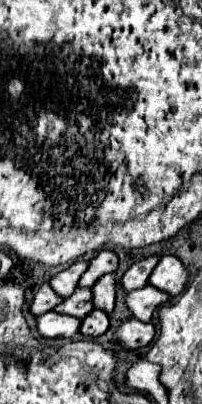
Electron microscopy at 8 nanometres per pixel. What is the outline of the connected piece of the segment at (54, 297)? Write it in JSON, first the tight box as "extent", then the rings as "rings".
{"extent":[30,284,62,316],"rings":[[[42,284],[38,288],[38,292],[34,294],[34,300],[30,304],[30,312],[34,316],[40,316],[44,312],[50,312],[58,302],[62,302],[62,298],[58,298],[58,294],[54,294],[54,290],[48,284]]]}

